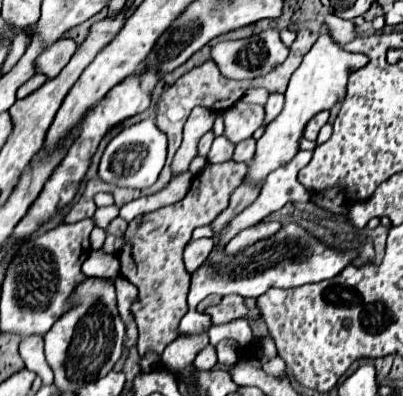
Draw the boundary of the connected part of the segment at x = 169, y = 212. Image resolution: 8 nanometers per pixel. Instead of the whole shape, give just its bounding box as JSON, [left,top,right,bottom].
[121,161,247,357]

